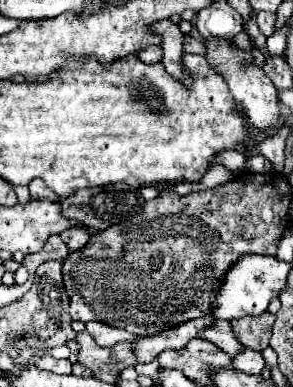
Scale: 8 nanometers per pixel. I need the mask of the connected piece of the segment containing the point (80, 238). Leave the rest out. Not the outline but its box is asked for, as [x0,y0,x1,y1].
[60,227,90,251]

